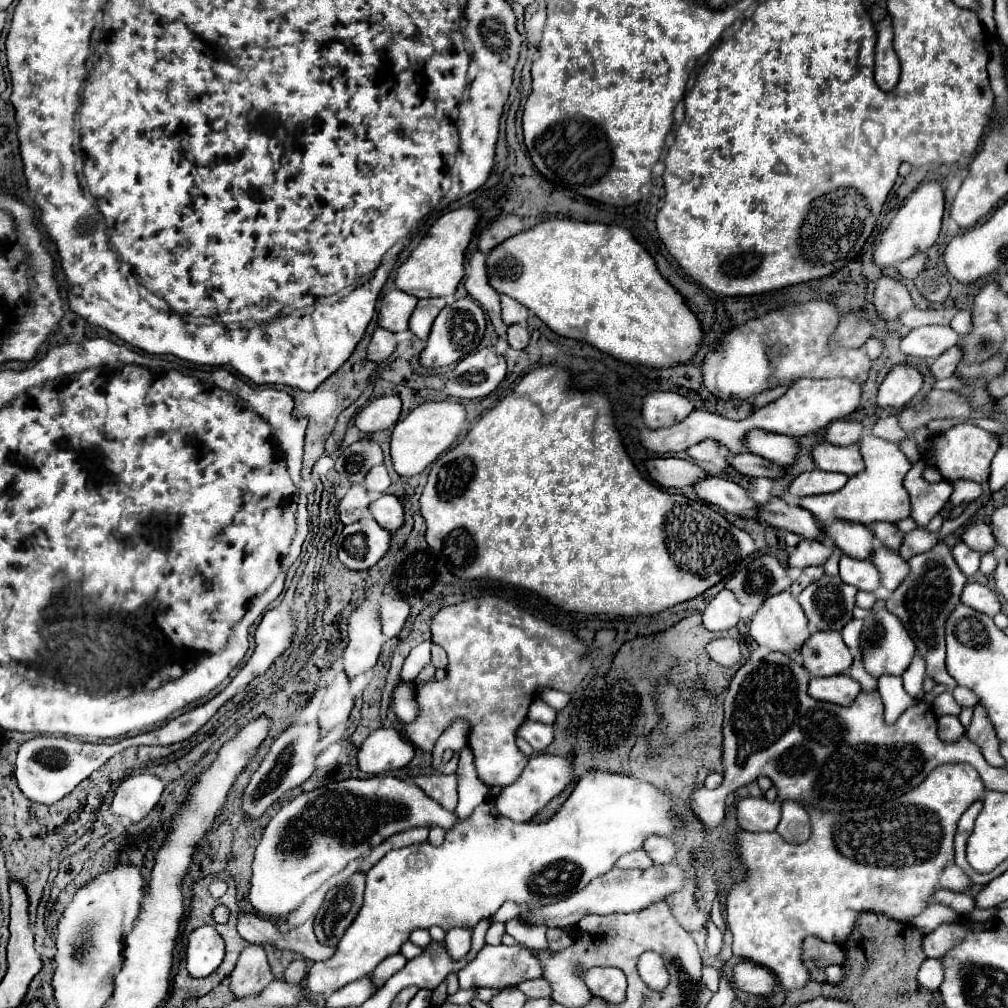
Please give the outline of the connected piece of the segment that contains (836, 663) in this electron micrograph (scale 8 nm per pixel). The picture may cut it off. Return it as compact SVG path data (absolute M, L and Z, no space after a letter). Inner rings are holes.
M817 631L801 647L805 669L811 677L827 677L845 673L851 667L853 655L843 643L839 631Z

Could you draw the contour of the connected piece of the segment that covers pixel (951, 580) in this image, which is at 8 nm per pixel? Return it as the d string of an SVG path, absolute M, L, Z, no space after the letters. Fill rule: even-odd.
M937 543L931 551L919 553L907 563L911 565L911 573L893 591L891 599L887 601L887 609L901 619L911 639L915 641L917 651L925 657L927 675L935 679L935 683L945 683L949 689L953 689L957 683L945 669L945 619L959 603L959 597L967 579L957 567L957 563L953 561L951 549L945 543Z

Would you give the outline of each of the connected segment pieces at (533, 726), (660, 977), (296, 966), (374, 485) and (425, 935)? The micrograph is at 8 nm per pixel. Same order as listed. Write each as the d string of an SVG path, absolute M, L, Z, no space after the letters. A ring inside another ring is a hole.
M525 721L521 729L517 731L519 737L523 737L537 753L545 751L553 743L553 725L545 723L535 723L535 721Z
M643 953L639 959L639 975L651 989L663 989L669 981L669 973L661 955L657 953Z
M295 959L285 971L283 971L283 979L291 981L291 983L301 983L303 977L307 973L307 965L303 959Z
M381 463L381 465L375 465L369 473L367 473L367 477L365 477L365 489L369 491L369 493L385 493L387 491L387 487L389 487L389 475L387 475L387 469L385 469L385 465Z
M418 929L413 931L409 937L409 940L422 948L427 947L432 941L429 930L427 929Z

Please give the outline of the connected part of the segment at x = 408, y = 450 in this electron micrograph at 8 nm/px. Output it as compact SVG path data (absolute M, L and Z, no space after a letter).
M427 401L415 407L405 419L397 421L391 435L393 469L401 477L413 477L425 471L441 453L445 453L457 439L465 421L465 409L455 401Z

